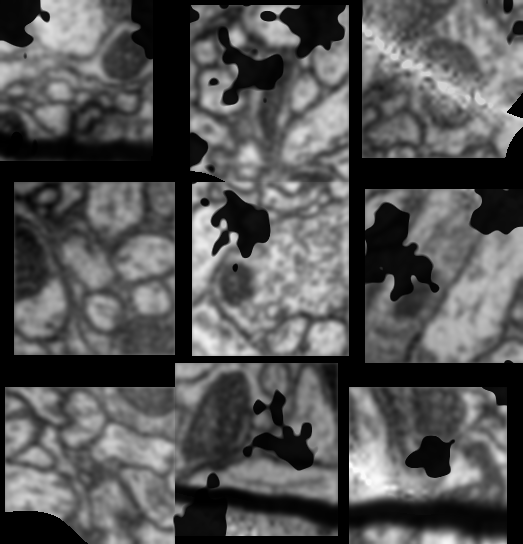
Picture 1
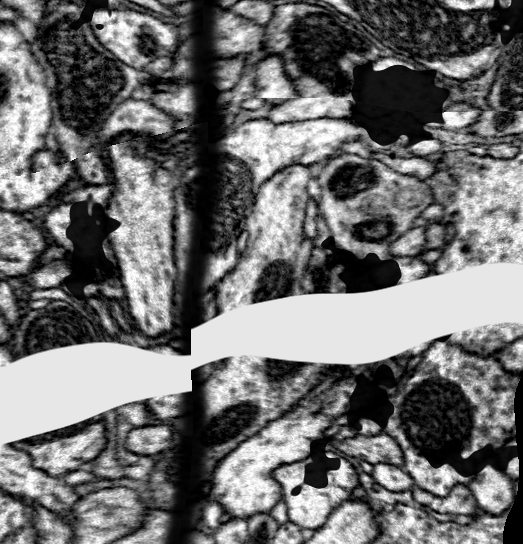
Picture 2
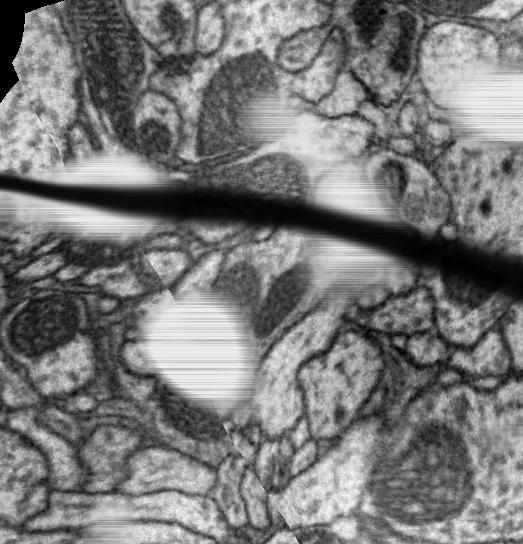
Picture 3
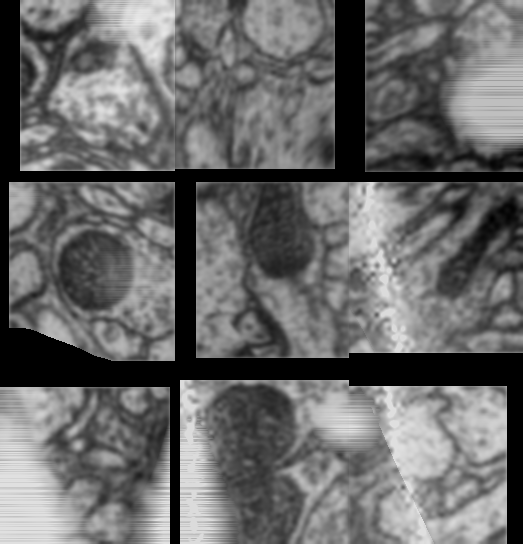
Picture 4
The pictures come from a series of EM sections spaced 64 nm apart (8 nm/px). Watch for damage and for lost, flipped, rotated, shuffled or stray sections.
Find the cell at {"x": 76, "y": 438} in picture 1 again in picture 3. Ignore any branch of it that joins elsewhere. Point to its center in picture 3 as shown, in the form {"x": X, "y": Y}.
{"x": 104, "y": 454}

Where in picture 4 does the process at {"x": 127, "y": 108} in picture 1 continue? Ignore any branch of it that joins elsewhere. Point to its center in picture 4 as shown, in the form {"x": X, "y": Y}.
{"x": 318, "y": 68}

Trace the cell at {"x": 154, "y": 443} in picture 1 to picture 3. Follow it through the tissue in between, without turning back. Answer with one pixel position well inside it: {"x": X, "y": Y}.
{"x": 154, "y": 469}

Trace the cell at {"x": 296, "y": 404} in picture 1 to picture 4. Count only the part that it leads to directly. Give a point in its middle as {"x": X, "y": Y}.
{"x": 178, "y": 55}

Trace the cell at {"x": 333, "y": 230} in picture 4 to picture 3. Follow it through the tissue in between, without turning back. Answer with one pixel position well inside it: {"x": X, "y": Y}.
{"x": 168, "y": 52}

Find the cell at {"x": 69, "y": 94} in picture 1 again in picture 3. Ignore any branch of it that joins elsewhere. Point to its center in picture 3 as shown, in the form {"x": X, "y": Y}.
{"x": 434, "y": 132}

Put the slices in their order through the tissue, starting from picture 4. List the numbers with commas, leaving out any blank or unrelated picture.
4, 3, 2, 1

